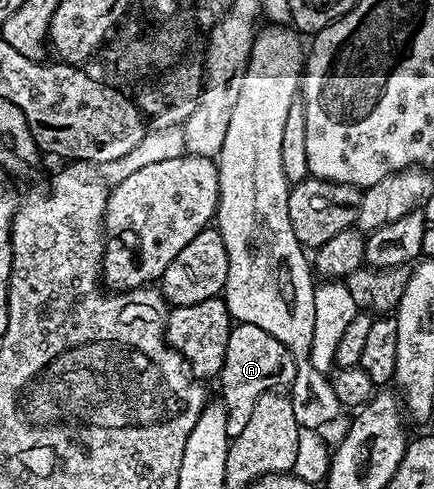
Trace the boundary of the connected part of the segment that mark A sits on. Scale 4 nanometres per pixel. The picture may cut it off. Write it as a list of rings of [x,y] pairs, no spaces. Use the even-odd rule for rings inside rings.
[[[237,323],[226,342],[226,358],[218,377],[220,396],[226,412],[226,430],[230,437],[242,434],[254,402],[262,394],[288,386],[294,378],[294,357],[277,338],[262,330],[259,326]],[[282,384],[282,385],[280,385]]]

